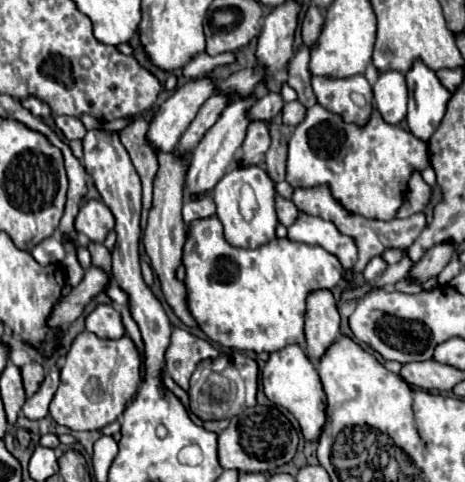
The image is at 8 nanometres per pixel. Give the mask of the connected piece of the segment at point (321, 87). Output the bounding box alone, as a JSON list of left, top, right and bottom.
[311,75,371,125]

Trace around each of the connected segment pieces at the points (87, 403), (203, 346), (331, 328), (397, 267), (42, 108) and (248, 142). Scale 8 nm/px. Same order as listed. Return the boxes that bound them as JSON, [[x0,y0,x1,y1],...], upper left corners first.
[[49,331,141,431],[165,329,219,389],[305,291,339,361],[376,251,413,291],[21,97,51,117],[243,121,271,165]]

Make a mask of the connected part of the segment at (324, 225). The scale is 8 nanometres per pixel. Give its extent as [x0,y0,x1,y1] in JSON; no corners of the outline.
[287,213,357,271]

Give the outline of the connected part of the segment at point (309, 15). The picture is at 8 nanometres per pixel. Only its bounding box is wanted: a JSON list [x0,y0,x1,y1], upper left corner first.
[301,5,325,49]

